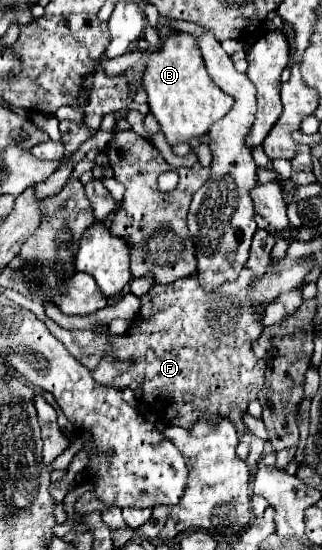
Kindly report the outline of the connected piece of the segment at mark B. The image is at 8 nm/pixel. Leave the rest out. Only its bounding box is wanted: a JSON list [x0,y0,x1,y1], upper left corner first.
[142,33,234,147]

